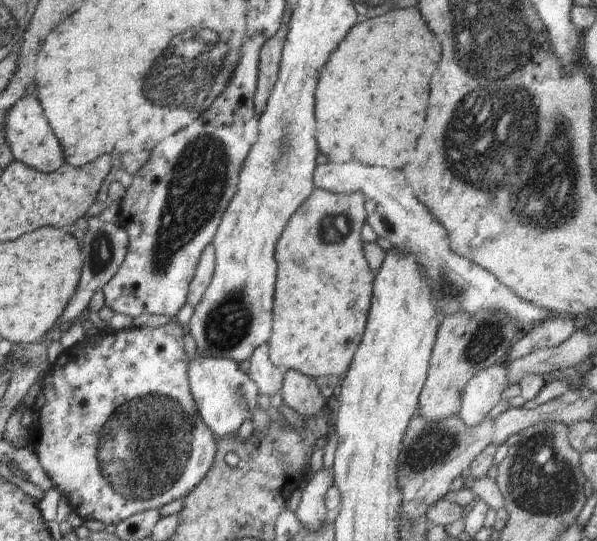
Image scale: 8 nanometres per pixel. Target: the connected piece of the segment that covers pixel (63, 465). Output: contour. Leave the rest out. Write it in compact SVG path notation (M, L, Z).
M176 320L160 327L134 327L120 329L113 333L99 330L97 334L85 336L83 340L63 350L57 359L47 365L46 380L42 383L42 390L37 396L33 408L32 418L28 423L29 436L27 446L38 457L43 469L48 473L50 480L60 491L60 496L65 496L74 510L84 520L100 520L105 525L118 524L129 516L160 509L164 504L185 497L202 478L206 476L215 459L217 442L215 434L206 426L198 414L194 397L189 387L187 366L188 356L184 351L185 327Z

